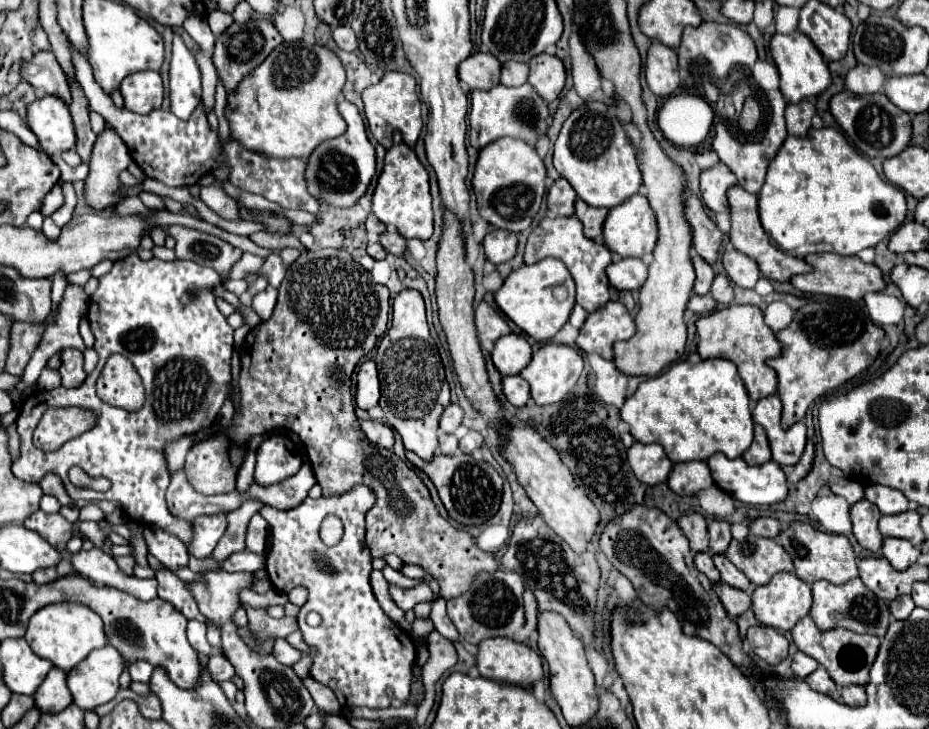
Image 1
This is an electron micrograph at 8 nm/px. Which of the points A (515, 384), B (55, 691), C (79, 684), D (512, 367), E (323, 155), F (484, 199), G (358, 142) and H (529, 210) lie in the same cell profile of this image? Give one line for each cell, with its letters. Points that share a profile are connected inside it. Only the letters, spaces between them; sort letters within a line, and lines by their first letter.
A
B
C
D
E G
F H

